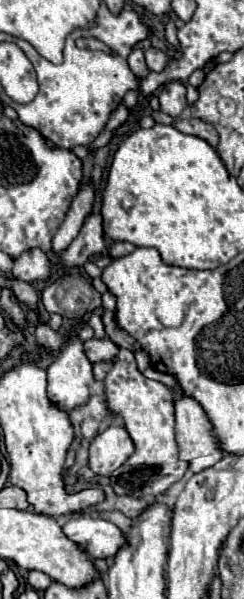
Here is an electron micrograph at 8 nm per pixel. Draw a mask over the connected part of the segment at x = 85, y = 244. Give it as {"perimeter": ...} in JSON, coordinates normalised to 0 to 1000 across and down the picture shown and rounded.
{"perimeter":[[[377,357],[352,364],[328,391],[295,401],[295,407],[254,421],[254,437],[270,444],[344,444],[377,424],[426,421],[426,387],[418,387],[418,361]]]}

